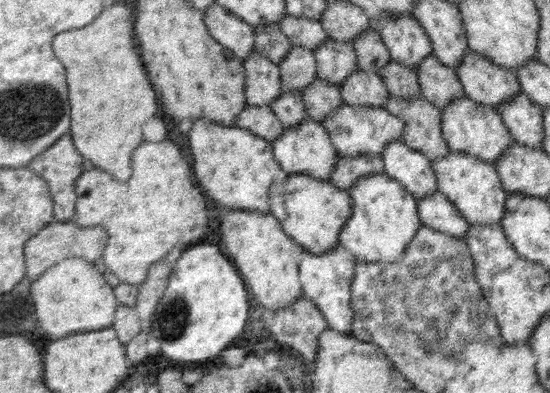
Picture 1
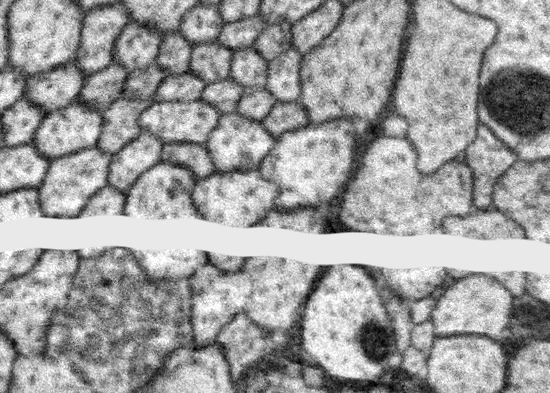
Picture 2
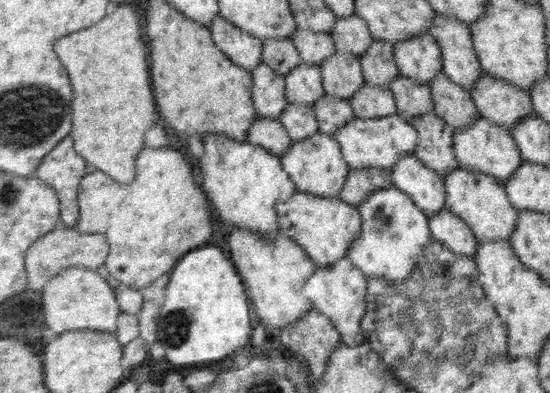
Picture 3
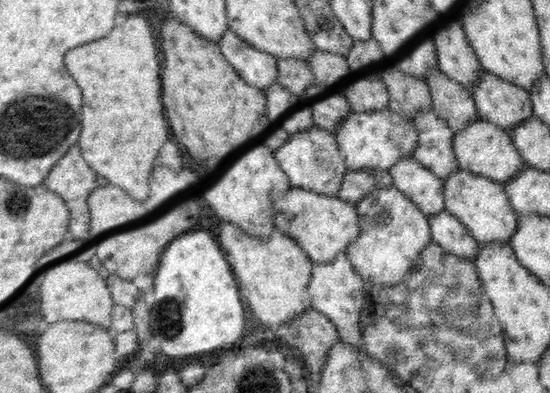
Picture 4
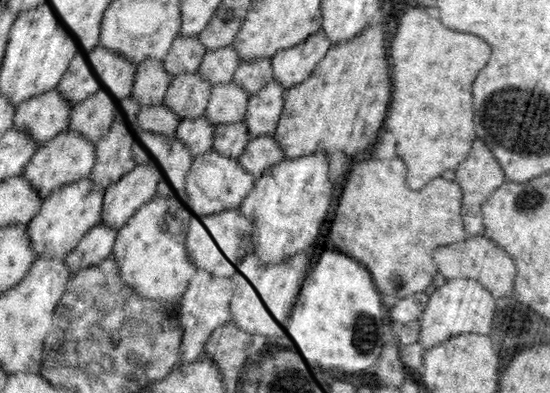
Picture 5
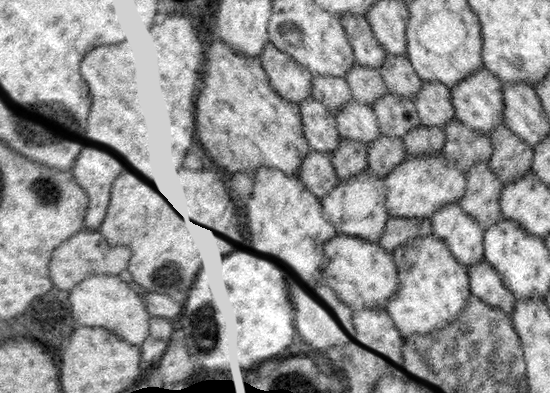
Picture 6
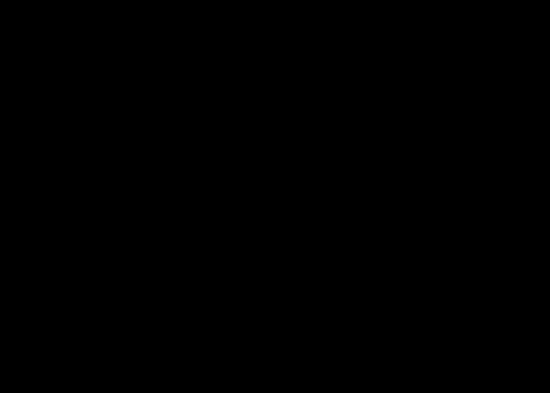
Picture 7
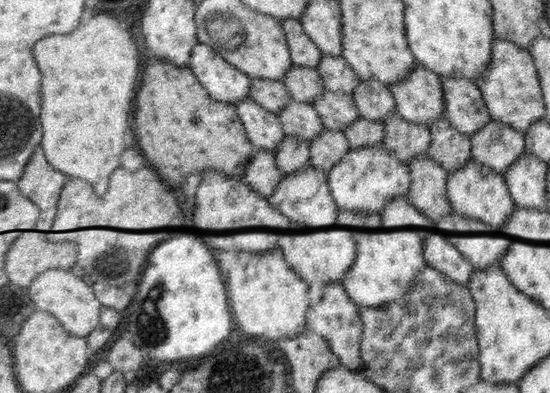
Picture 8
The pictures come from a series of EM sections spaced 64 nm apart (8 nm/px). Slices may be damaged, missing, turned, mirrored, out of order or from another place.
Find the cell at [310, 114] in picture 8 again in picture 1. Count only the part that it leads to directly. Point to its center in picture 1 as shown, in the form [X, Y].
[300, 68]

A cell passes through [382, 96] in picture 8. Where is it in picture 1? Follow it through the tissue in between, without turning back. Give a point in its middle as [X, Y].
[372, 53]

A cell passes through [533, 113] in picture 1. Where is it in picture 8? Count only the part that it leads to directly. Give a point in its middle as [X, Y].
[528, 181]

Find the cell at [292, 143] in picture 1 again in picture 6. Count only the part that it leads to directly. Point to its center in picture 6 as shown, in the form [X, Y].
[358, 207]

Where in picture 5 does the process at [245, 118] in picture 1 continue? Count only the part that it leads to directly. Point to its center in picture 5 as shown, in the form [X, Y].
[262, 151]

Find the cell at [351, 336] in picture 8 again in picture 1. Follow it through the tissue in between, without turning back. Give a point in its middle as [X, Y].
[327, 279]

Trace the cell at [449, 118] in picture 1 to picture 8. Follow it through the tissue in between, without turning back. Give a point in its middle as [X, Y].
[476, 191]

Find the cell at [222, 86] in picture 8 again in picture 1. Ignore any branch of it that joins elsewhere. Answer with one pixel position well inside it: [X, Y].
[237, 35]

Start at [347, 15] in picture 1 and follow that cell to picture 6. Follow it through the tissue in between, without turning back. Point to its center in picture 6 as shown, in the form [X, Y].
[399, 77]

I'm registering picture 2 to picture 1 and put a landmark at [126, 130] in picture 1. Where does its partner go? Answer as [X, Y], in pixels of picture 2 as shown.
[423, 122]

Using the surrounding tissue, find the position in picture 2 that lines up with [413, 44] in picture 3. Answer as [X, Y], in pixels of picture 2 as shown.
[136, 42]

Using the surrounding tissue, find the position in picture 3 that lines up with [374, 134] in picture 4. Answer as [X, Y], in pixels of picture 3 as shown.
[380, 142]

